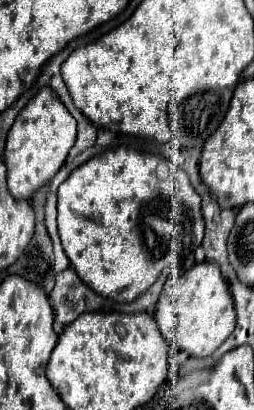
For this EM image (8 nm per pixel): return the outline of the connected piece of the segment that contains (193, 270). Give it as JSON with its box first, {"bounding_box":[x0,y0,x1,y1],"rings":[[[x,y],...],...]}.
{"bounding_box":[156,261,236,357],"rings":[[[204,261],[192,265],[176,279],[168,277],[162,287],[160,301],[156,303],[156,323],[166,341],[174,347],[194,357],[212,355],[236,327],[234,299],[220,267],[214,261]]]}

